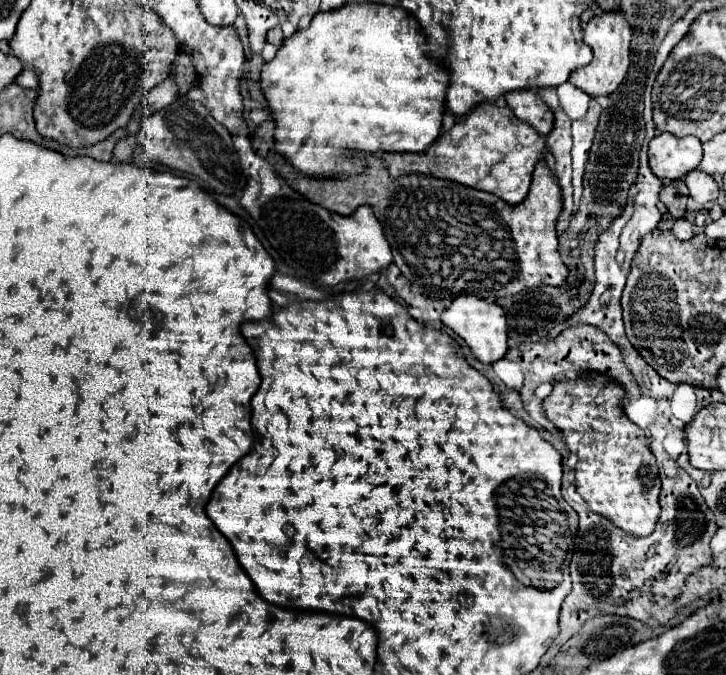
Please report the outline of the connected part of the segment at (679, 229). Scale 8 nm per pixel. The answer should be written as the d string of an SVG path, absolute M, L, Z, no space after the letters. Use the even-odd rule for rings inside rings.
M679 219L673 223L673 229L671 233L679 239L679 241L687 241L693 237L693 225L687 221L687 219Z

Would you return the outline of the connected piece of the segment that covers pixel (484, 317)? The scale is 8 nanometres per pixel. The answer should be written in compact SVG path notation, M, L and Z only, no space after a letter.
M461 295L453 301L449 309L443 311L441 321L445 327L455 331L471 349L475 359L481 363L495 363L505 357L507 353L507 325L505 325L505 313L497 303L487 303L471 295Z

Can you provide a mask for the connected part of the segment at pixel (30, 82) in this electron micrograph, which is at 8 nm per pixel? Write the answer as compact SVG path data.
M25 67L23 69L23 73L17 77L17 81L15 81L17 85L21 85L21 87L27 87L27 89L37 89L39 87L39 79L37 79L37 73L33 71L33 69L29 69L29 67Z

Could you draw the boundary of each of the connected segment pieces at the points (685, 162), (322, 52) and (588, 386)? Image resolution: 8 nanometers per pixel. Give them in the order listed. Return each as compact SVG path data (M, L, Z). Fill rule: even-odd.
M659 135L649 143L649 167L659 179L677 181L701 163L701 141L695 137L673 139Z
M363 3L363 5L345 5L337 11L317 13L311 19L309 29L295 31L293 37L283 41L275 59L261 67L261 79L259 79L261 91L269 103L267 109L275 121L275 151L279 151L279 155L283 155L305 177L319 177L319 179L347 179L351 175L361 175L365 171L367 163L361 157L355 157L359 151L363 151L363 153L397 153L397 151L421 153L421 151L425 151L441 133L441 117L443 117L443 107L445 107L445 91L447 91L447 83L449 83L449 71L443 65L429 61L425 57L425 53L421 51L423 45L425 45L425 35L421 31L419 23L413 17L409 17L409 13L403 11L401 7L377 5L377 3L365 5ZM393 133L399 133L401 139L397 143L387 143L385 137L393 135Z
M591 375L591 379L575 379L575 381L559 381L553 385L551 395L543 401L543 409L547 419L561 431L571 453L579 457L575 465L575 487L577 493L585 499L591 511L607 517L615 527L631 533L633 537L647 537L653 533L655 523L659 519L659 489L661 479L655 465L655 455L649 449L647 437L641 427L631 423L627 415L621 411L623 389L603 375Z

